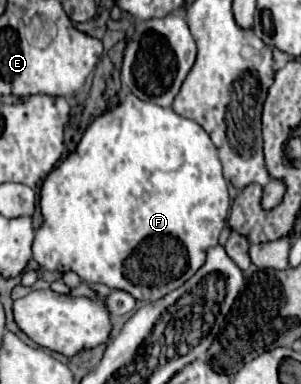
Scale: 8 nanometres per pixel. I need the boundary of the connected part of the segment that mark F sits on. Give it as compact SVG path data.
M124 94L124 102L120 102L114 110L104 112L98 116L84 132L82 140L78 142L78 148L64 158L58 168L54 168L44 180L40 188L40 208L44 216L42 228L36 232L34 244L32 244L32 258L50 272L76 272L84 282L88 284L106 284L114 290L124 290L132 294L136 300L160 300L168 292L180 288L186 280L190 280L206 262L206 250L212 246L218 246L218 236L226 224L228 210L230 210L230 194L228 194L228 182L222 174L222 164L218 160L218 150L212 144L206 130L180 114L176 114L172 108L162 108L154 102L146 102L136 98L134 94Z

